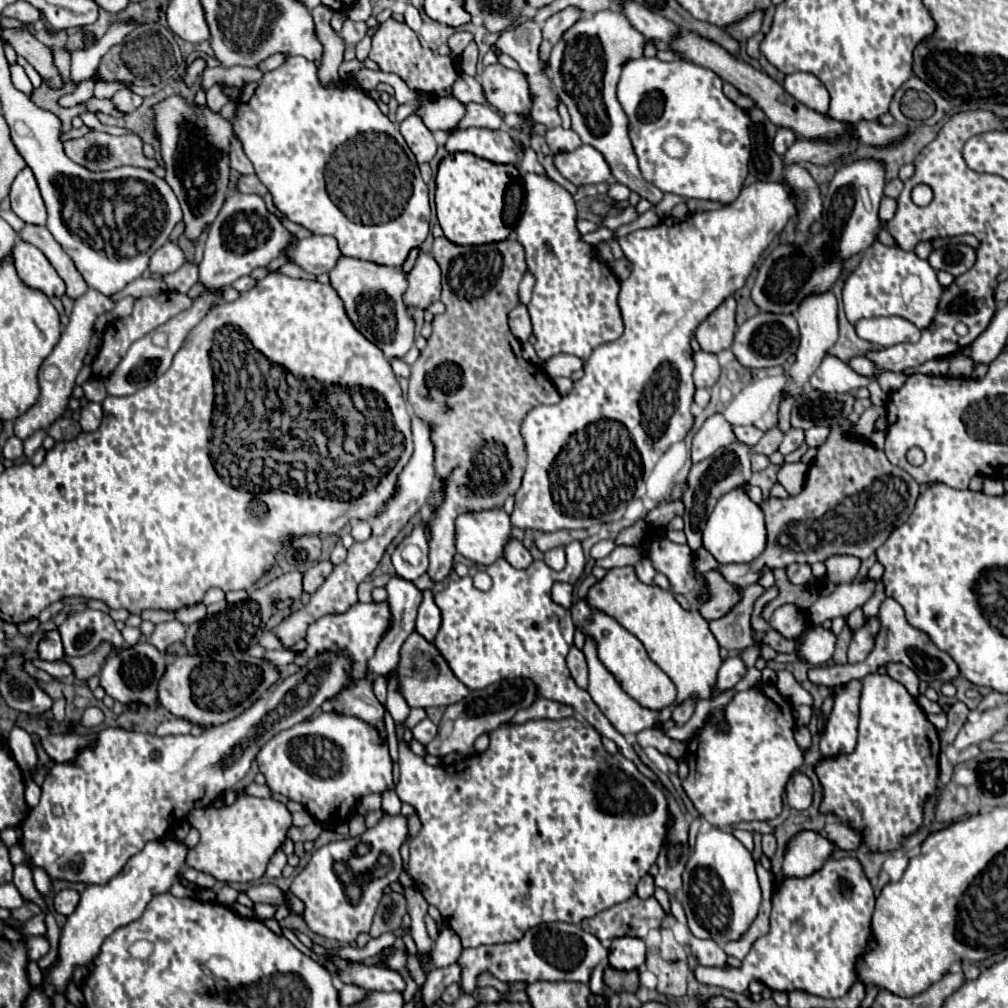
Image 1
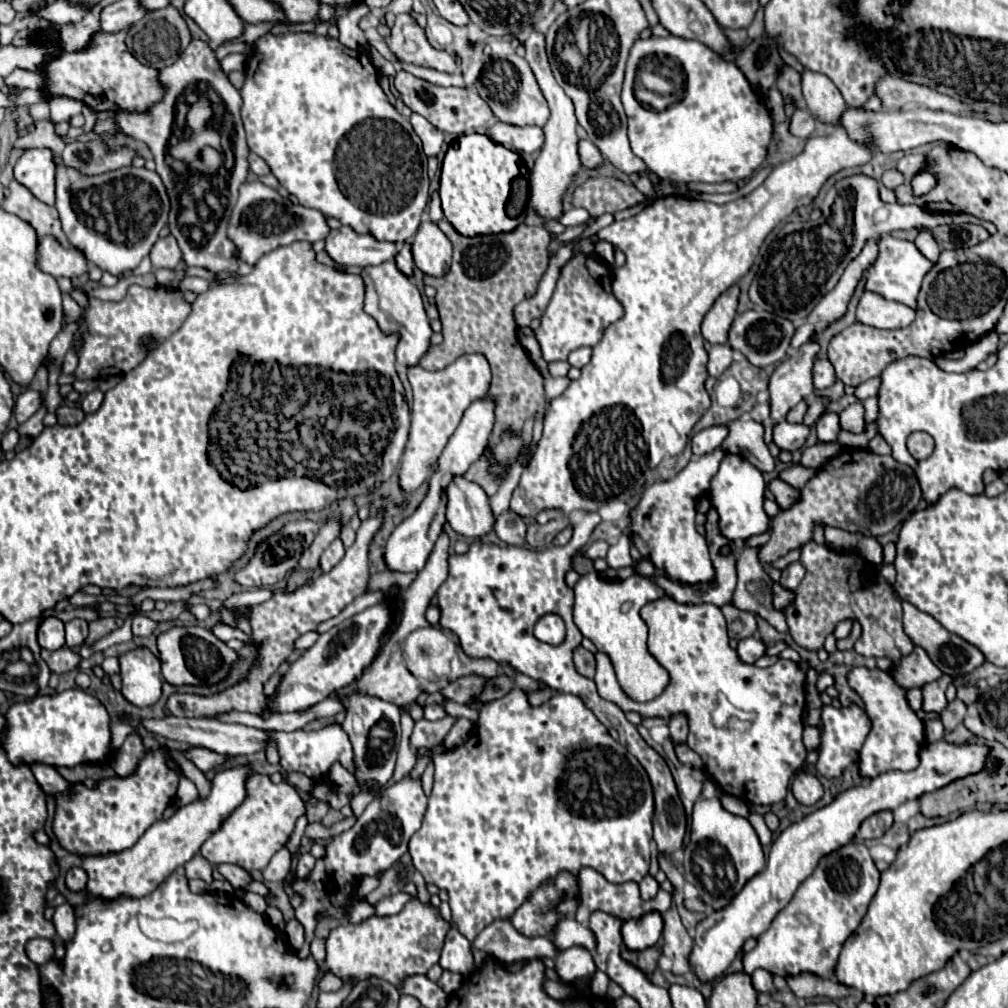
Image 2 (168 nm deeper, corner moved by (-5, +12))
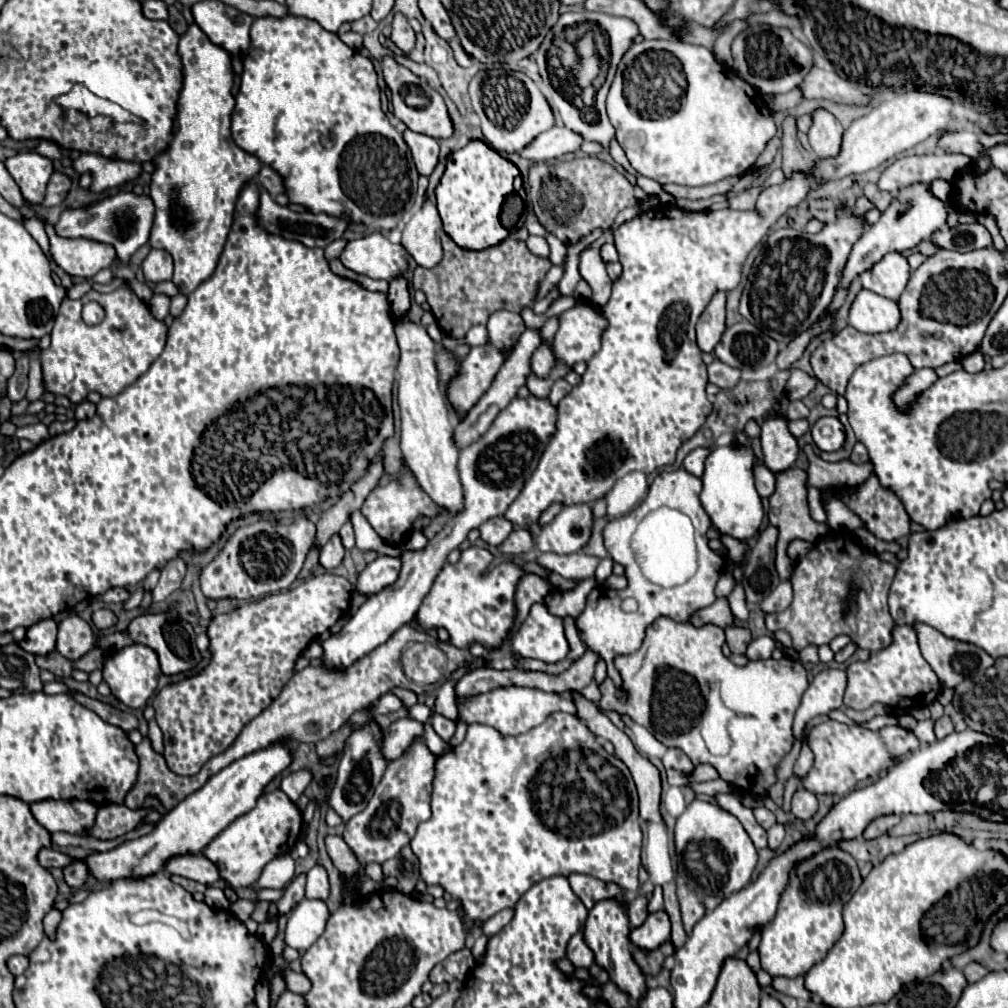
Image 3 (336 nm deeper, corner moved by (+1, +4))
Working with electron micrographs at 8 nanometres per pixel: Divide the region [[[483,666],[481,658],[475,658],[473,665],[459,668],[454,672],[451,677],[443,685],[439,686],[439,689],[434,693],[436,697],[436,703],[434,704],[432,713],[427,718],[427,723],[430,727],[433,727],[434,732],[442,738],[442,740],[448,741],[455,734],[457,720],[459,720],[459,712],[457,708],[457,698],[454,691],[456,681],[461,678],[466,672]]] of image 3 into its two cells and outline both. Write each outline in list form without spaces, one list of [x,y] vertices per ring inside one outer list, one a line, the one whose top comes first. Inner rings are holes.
[[[475,658],[473,665],[459,668],[451,675],[447,682],[440,685],[439,689],[437,689],[437,691],[434,693],[436,703],[434,704],[433,711],[436,711],[437,714],[442,714],[442,716],[446,716],[446,718],[449,718],[449,720],[459,720],[457,698],[455,695],[454,686],[456,685],[456,681],[459,680],[463,674],[466,674],[466,672],[480,666],[483,666],[482,659]]]
[[[432,711],[429,714],[429,718],[427,718],[427,723],[429,723],[430,727],[433,727],[434,732],[442,738],[442,740],[448,741],[455,734],[457,721],[449,720],[446,716],[442,716],[442,714],[437,714],[436,711]]]

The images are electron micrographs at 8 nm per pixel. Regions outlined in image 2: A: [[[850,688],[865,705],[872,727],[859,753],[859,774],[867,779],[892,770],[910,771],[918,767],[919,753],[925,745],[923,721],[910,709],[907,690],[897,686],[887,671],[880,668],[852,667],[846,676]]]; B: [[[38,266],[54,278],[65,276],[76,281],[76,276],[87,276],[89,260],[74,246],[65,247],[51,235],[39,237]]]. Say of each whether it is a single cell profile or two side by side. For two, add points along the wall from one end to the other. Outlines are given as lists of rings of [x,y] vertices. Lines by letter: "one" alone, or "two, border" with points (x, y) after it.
A: one
B: one

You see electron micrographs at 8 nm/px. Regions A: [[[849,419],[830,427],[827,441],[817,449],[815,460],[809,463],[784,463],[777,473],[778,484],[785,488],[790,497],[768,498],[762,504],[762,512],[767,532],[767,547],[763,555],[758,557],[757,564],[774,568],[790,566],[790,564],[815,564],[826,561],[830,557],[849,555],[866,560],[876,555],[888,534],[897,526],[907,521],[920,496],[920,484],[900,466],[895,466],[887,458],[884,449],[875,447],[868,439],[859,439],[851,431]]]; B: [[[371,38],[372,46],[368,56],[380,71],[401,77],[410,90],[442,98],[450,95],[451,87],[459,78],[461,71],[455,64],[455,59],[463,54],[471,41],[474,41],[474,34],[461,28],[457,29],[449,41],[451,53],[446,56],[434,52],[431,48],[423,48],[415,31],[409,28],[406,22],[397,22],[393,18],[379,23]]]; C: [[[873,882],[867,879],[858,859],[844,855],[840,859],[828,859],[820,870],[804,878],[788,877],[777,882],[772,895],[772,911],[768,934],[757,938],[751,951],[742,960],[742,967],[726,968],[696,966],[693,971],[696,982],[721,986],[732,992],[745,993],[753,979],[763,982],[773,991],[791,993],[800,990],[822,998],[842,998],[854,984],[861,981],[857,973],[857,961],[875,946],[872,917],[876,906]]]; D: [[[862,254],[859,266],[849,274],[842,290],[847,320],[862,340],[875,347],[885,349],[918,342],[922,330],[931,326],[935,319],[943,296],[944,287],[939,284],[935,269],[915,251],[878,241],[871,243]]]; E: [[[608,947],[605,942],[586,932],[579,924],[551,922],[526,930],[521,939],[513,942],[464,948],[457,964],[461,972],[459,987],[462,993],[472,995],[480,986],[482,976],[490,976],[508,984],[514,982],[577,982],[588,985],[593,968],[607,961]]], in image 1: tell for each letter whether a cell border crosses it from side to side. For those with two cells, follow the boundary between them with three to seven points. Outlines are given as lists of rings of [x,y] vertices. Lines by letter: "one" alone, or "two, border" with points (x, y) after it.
A: two, border (810, 464), (806, 470), (802, 488), (794, 496), (790, 497)
B: one
C: one
D: two, border (853, 324), (863, 317), (900, 315), (921, 330)
E: one

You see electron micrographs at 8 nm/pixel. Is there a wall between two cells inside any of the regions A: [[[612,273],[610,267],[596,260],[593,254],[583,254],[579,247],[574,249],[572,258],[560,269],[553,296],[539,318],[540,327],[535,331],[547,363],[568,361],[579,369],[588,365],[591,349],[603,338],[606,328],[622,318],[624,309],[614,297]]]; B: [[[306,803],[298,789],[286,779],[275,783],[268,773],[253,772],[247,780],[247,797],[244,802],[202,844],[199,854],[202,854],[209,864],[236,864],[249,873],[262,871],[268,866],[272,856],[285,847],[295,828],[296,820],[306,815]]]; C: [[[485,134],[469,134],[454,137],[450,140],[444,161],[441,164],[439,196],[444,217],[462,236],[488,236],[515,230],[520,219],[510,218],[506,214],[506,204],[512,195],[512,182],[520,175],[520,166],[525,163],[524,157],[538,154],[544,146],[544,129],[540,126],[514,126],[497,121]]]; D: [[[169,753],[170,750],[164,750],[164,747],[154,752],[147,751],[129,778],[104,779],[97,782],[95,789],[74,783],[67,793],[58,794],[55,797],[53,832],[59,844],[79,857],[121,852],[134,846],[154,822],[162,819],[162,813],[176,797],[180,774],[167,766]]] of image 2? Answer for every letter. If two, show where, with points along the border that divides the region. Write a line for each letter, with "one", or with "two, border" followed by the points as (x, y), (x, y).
A: two, border (591, 348), (582, 346), (575, 349), (567, 357), (567, 360)
B: one
C: two, border (486, 134), (494, 141), (524, 156)
D: one

